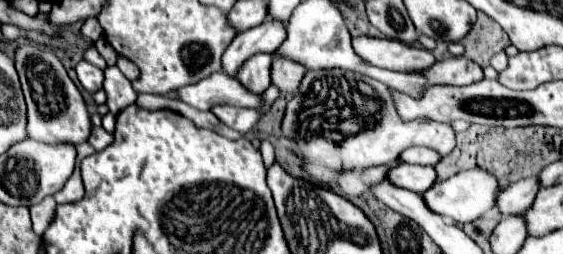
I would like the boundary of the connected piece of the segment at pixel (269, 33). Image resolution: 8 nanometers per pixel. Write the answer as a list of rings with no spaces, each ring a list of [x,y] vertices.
[[[267,18],[263,24],[247,32],[237,34],[233,42],[227,46],[227,50],[223,52],[223,58],[221,58],[223,72],[233,78],[241,68],[241,64],[245,64],[251,56],[263,54],[263,52],[269,52],[269,54],[275,52],[275,48],[279,48],[285,36],[287,36],[285,24],[279,24],[271,18]]]

